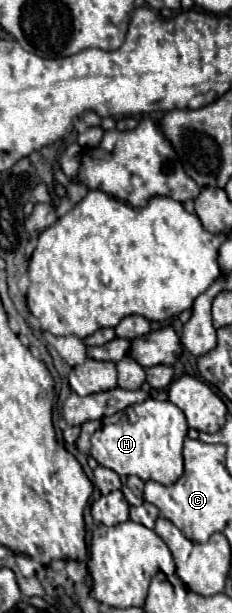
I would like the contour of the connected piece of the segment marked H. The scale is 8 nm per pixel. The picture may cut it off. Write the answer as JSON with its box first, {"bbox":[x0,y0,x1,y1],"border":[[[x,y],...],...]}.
{"bbox":[92,398,188,486],"border":[[[148,398],[142,404],[128,406],[112,416],[104,416],[100,428],[92,436],[92,456],[104,468],[114,470],[122,480],[138,476],[144,482],[154,480],[164,486],[174,484],[182,472],[182,442],[188,434],[188,424],[180,408],[172,402]]]}

